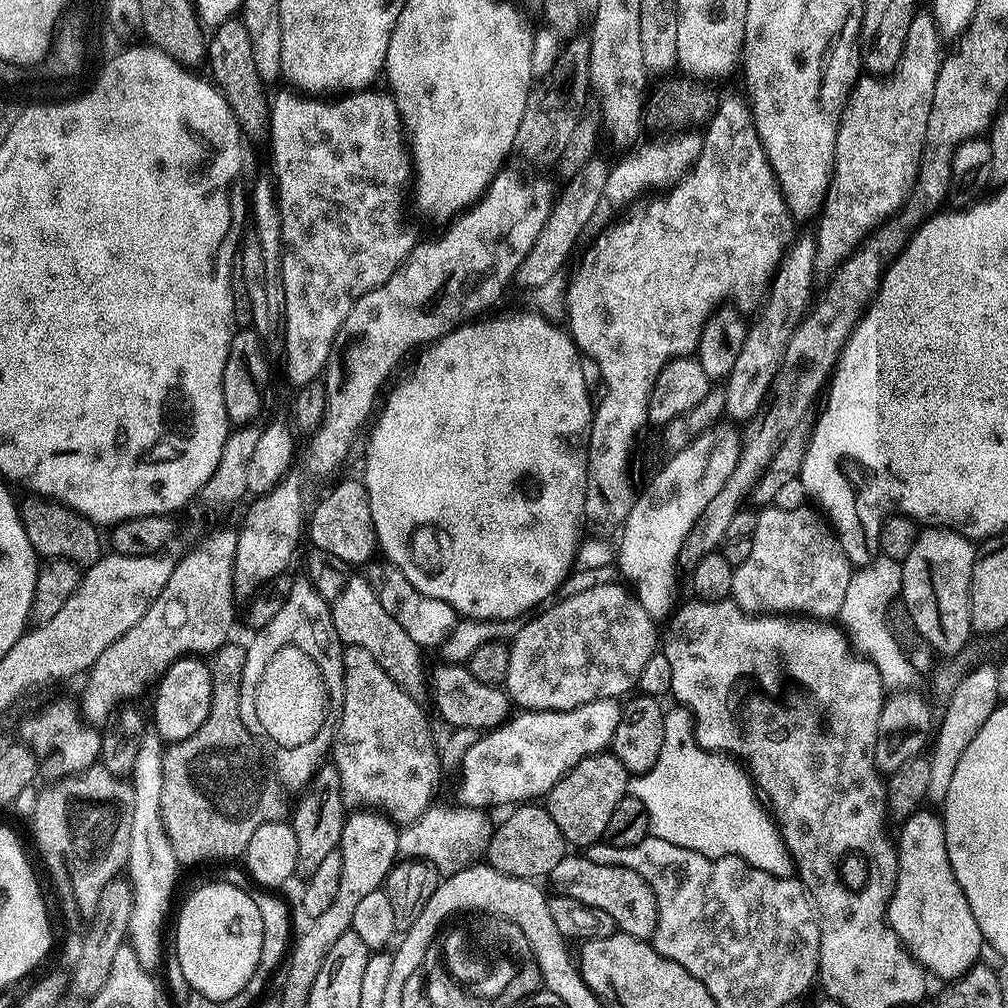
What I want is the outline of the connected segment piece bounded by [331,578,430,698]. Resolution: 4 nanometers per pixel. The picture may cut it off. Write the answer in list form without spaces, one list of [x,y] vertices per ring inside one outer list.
[[[349,579],[342,594],[338,594],[338,598],[331,601],[331,605],[334,630],[338,630],[340,639],[345,645],[353,644],[370,650],[370,654],[374,654],[378,666],[382,666],[382,670],[386,670],[386,674],[390,674],[390,678],[394,678],[397,686],[404,692],[410,693],[411,696],[420,698],[423,697],[424,691],[429,691],[430,676],[428,672],[424,673],[423,655],[425,653],[420,644],[416,643],[393,616],[386,614],[382,602],[378,602],[378,598],[367,580]]]

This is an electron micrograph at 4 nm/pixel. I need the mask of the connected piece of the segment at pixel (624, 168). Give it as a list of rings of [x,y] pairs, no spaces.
[[[685,130],[669,135],[665,144],[641,143],[631,149],[625,160],[612,164],[608,169],[604,200],[612,208],[624,208],[632,204],[643,192],[652,192],[655,188],[667,190],[673,184],[680,183],[688,175],[692,164],[702,154],[704,149],[704,132],[700,130]]]

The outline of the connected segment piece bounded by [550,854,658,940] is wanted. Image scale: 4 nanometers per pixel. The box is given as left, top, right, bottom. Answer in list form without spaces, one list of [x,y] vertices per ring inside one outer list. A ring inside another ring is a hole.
[[[565,854],[562,862],[554,866],[550,883],[561,896],[569,896],[586,906],[606,910],[614,918],[619,931],[630,934],[639,940],[648,940],[655,933],[658,922],[658,906],[654,890],[633,868],[622,866],[602,866],[599,862],[590,862],[587,854]]]

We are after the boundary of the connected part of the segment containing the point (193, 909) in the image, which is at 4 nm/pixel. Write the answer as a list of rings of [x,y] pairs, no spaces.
[[[204,884],[189,894],[176,920],[176,960],[180,963],[179,975],[198,994],[206,994],[211,1000],[234,998],[250,982],[261,954],[262,914],[258,914],[258,906],[252,903],[251,891],[243,892],[236,884]]]

